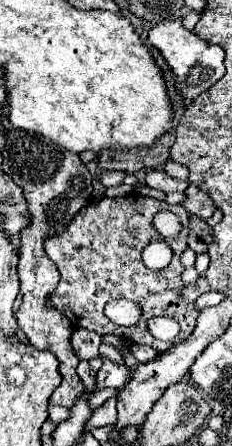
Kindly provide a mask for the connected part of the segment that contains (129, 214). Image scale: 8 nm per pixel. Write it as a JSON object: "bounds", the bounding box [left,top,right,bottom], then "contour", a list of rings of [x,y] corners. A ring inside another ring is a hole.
{"bounds":[45,194,199,352],"contour":[[[135,194],[117,196],[117,198],[101,198],[93,204],[83,206],[79,214],[71,220],[65,232],[49,236],[45,240],[45,252],[47,256],[57,264],[61,272],[61,280],[55,288],[55,292],[49,296],[49,304],[59,310],[75,328],[87,328],[97,332],[99,336],[115,334],[123,340],[135,342],[135,344],[149,344],[157,348],[159,352],[165,352],[173,346],[173,342],[161,342],[153,338],[147,330],[147,320],[151,316],[169,316],[179,322],[181,334],[177,336],[177,342],[185,340],[197,322],[199,312],[195,310],[195,304],[185,304],[179,298],[181,272],[185,266],[181,264],[181,252],[187,248],[187,222],[189,214],[179,204],[167,204],[155,198]],[[159,210],[169,210],[179,216],[181,232],[177,238],[167,240],[173,248],[173,260],[167,268],[153,272],[141,262],[141,252],[149,244],[151,238],[161,238],[161,234],[153,228],[153,216]],[[113,298],[127,298],[139,304],[141,308],[141,320],[135,326],[117,326],[113,324],[105,314],[105,304]]]}

